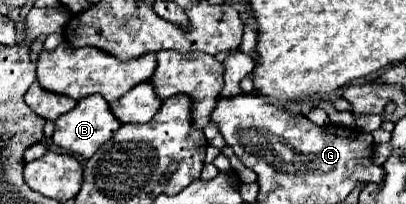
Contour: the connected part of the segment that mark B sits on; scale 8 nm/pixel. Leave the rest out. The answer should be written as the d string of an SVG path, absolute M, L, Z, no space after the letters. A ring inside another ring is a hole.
M89 95L81 101L77 101L77 105L61 115L57 121L55 121L55 133L53 133L53 143L57 147L63 147L65 151L73 153L73 155L81 155L83 159L89 159L103 143L107 143L115 131L121 127L121 123L113 117L113 113L109 111L109 105L103 97L99 95Z

